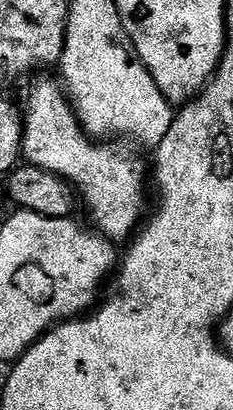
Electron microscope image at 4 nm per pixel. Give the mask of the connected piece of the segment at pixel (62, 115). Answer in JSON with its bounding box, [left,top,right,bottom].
[21,79,145,240]

